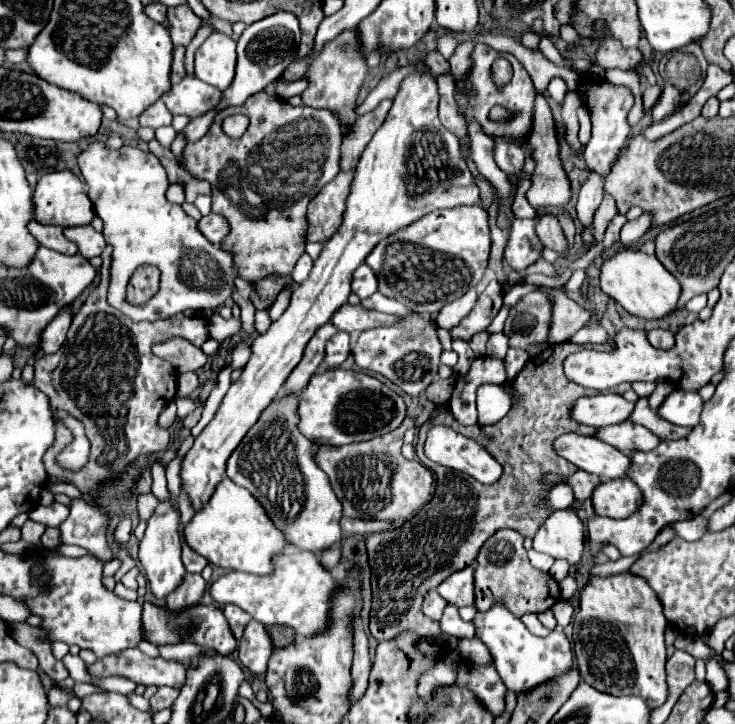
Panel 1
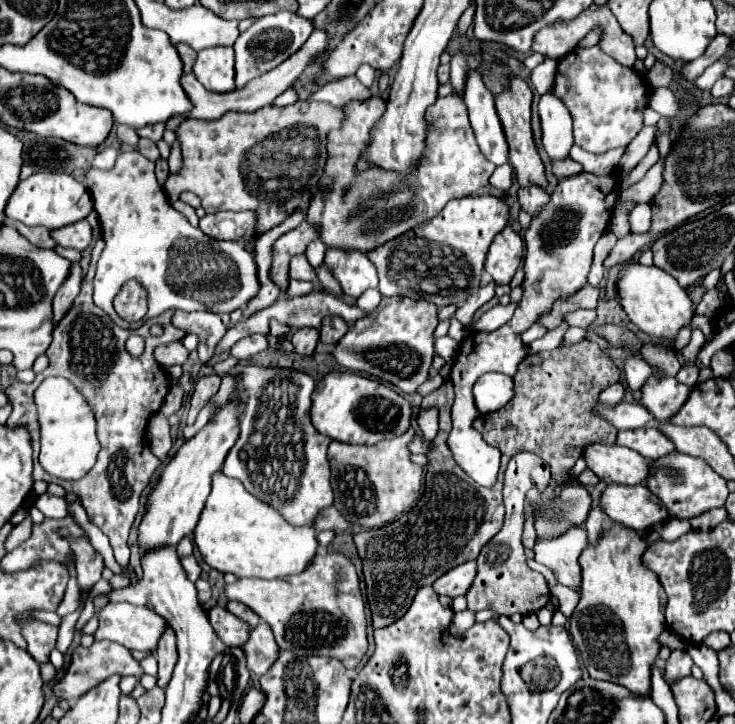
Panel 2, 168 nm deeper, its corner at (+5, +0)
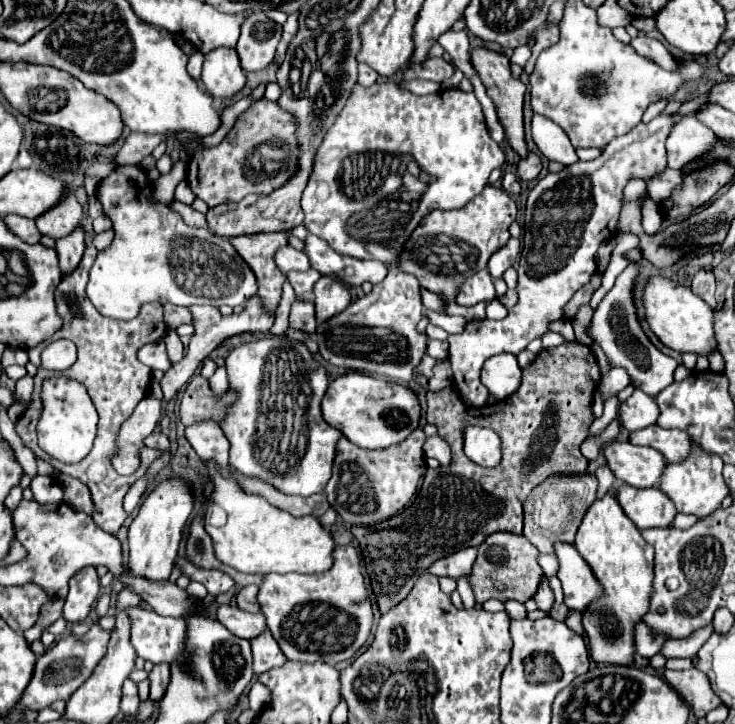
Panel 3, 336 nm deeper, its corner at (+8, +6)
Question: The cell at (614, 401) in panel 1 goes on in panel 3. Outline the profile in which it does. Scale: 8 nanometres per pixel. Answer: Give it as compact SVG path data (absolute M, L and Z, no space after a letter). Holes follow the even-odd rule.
M635 390L633 396L629 396L625 402L619 404L619 422L623 428L641 430L657 422L659 408L651 396L643 394L641 390Z

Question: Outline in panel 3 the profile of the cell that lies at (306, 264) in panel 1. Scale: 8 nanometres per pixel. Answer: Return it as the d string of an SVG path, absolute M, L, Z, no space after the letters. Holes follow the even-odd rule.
M291 246L279 248L275 254L275 262L283 274L287 274L289 270L309 270L311 268L309 258Z

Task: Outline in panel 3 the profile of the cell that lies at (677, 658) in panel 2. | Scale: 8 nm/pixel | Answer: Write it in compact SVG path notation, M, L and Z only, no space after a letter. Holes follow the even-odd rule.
M705 626L703 630L697 630L697 634L691 634L683 640L667 640L665 646L661 648L663 656L693 656L697 654L699 646L703 646L703 642L711 636L713 628Z

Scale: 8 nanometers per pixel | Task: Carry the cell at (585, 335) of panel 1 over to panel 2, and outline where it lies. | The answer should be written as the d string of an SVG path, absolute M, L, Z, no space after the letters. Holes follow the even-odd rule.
M564 322L558 328L550 330L546 336L530 342L530 346L528 346L530 354L538 354L538 352L544 352L544 350L556 350L558 344L560 344L560 340L562 340L562 336L564 336L564 332L566 332L566 328L568 328L568 324Z

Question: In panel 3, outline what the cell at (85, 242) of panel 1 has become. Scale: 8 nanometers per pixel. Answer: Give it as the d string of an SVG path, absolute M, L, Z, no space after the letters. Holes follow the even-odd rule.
M71 188L71 198L67 198L67 202L61 202L59 206L55 206L55 210L49 210L49 214L43 214L43 218L35 220L41 234L59 240L59 238L69 236L75 228L81 226L83 208L75 200L73 190L75 188Z

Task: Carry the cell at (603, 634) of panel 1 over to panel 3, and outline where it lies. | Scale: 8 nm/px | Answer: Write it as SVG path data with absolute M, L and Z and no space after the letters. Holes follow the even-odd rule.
M611 490L605 498L593 502L593 506L587 510L575 536L575 548L593 570L599 584L603 586L603 594L597 596L593 602L589 602L587 608L583 610L583 630L585 630L585 636L589 638L589 654L593 662L631 666L635 658L635 626L643 622L643 616L651 608L653 576L655 576L653 574L653 548L643 540L639 528L633 526L633 522L623 514L623 510L615 506L615 498L611 498L611 494L615 492Z

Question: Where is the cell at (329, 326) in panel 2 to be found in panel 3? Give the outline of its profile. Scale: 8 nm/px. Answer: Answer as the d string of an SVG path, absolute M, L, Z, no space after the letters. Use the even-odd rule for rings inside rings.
M321 276L315 284L315 316L317 322L327 322L329 318L341 314L351 302L351 292L335 278Z

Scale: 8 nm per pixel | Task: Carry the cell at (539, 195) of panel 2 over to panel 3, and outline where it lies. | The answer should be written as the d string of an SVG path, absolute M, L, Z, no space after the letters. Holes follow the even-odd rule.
M529 152L529 156L525 160L521 160L519 166L517 166L517 176L519 176L521 182L535 180L539 176L539 172L541 172L541 160L533 152Z

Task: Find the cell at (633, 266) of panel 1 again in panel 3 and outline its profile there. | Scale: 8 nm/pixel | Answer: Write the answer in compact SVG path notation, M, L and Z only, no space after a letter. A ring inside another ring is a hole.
M651 276L643 286L643 308L645 322L665 346L677 352L695 352L703 356L717 350L713 334L713 310L699 296L695 296L691 288L663 276Z

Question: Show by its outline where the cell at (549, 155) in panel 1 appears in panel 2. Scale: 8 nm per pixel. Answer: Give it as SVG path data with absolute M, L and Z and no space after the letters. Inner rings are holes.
M514 76L514 80L510 80L510 88L506 88L506 92L498 94L496 98L496 110L504 128L504 136L508 142L508 160L510 164L516 168L516 176L520 186L528 186L528 184L538 184L542 188L546 188L546 178L544 178L544 164L536 152L536 144L532 140L532 128L530 128L530 102L532 102L532 90L530 86Z

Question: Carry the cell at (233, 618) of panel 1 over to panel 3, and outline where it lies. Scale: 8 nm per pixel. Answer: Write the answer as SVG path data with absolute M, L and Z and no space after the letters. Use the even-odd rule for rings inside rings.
M245 586L237 594L237 606L247 612L259 612L259 602L257 602L257 586Z

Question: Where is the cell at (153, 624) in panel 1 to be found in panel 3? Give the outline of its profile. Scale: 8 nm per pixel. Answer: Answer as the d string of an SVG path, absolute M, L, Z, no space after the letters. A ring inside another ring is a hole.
M219 606L217 610L217 620L235 636L239 638L245 638L245 640L251 640L255 636L259 636L267 624L265 624L265 618L261 612L257 614L249 614L249 612L243 612L239 610L237 606Z

